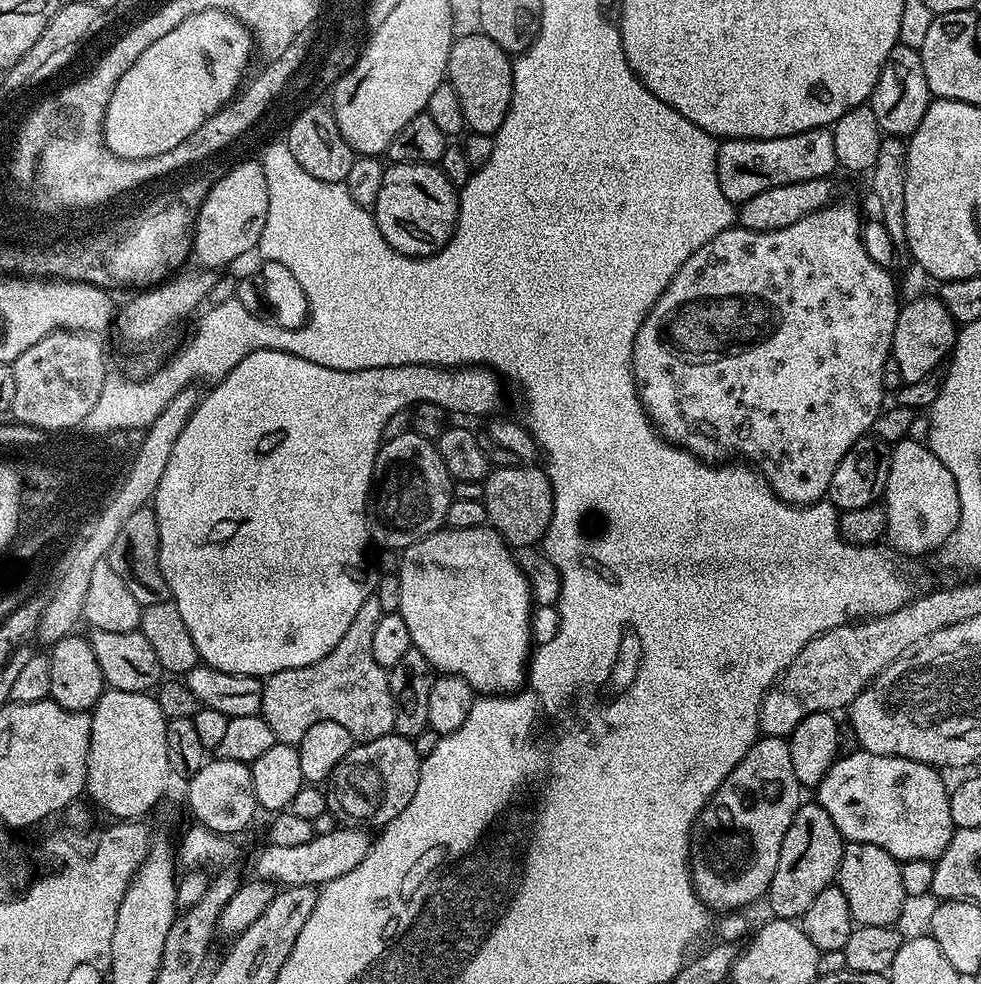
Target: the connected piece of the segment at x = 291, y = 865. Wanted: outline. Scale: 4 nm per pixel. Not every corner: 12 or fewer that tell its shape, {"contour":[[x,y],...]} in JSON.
{"contour":[[337,826],[302,846],[264,846],[255,875],[316,888],[366,858],[373,837]]}

